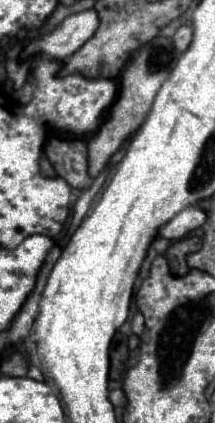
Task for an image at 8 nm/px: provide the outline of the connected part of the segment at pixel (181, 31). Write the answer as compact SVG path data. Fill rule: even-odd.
M180 26L172 40L174 40L174 48L178 52L184 52L190 46L190 42L192 42L192 28L190 26Z

